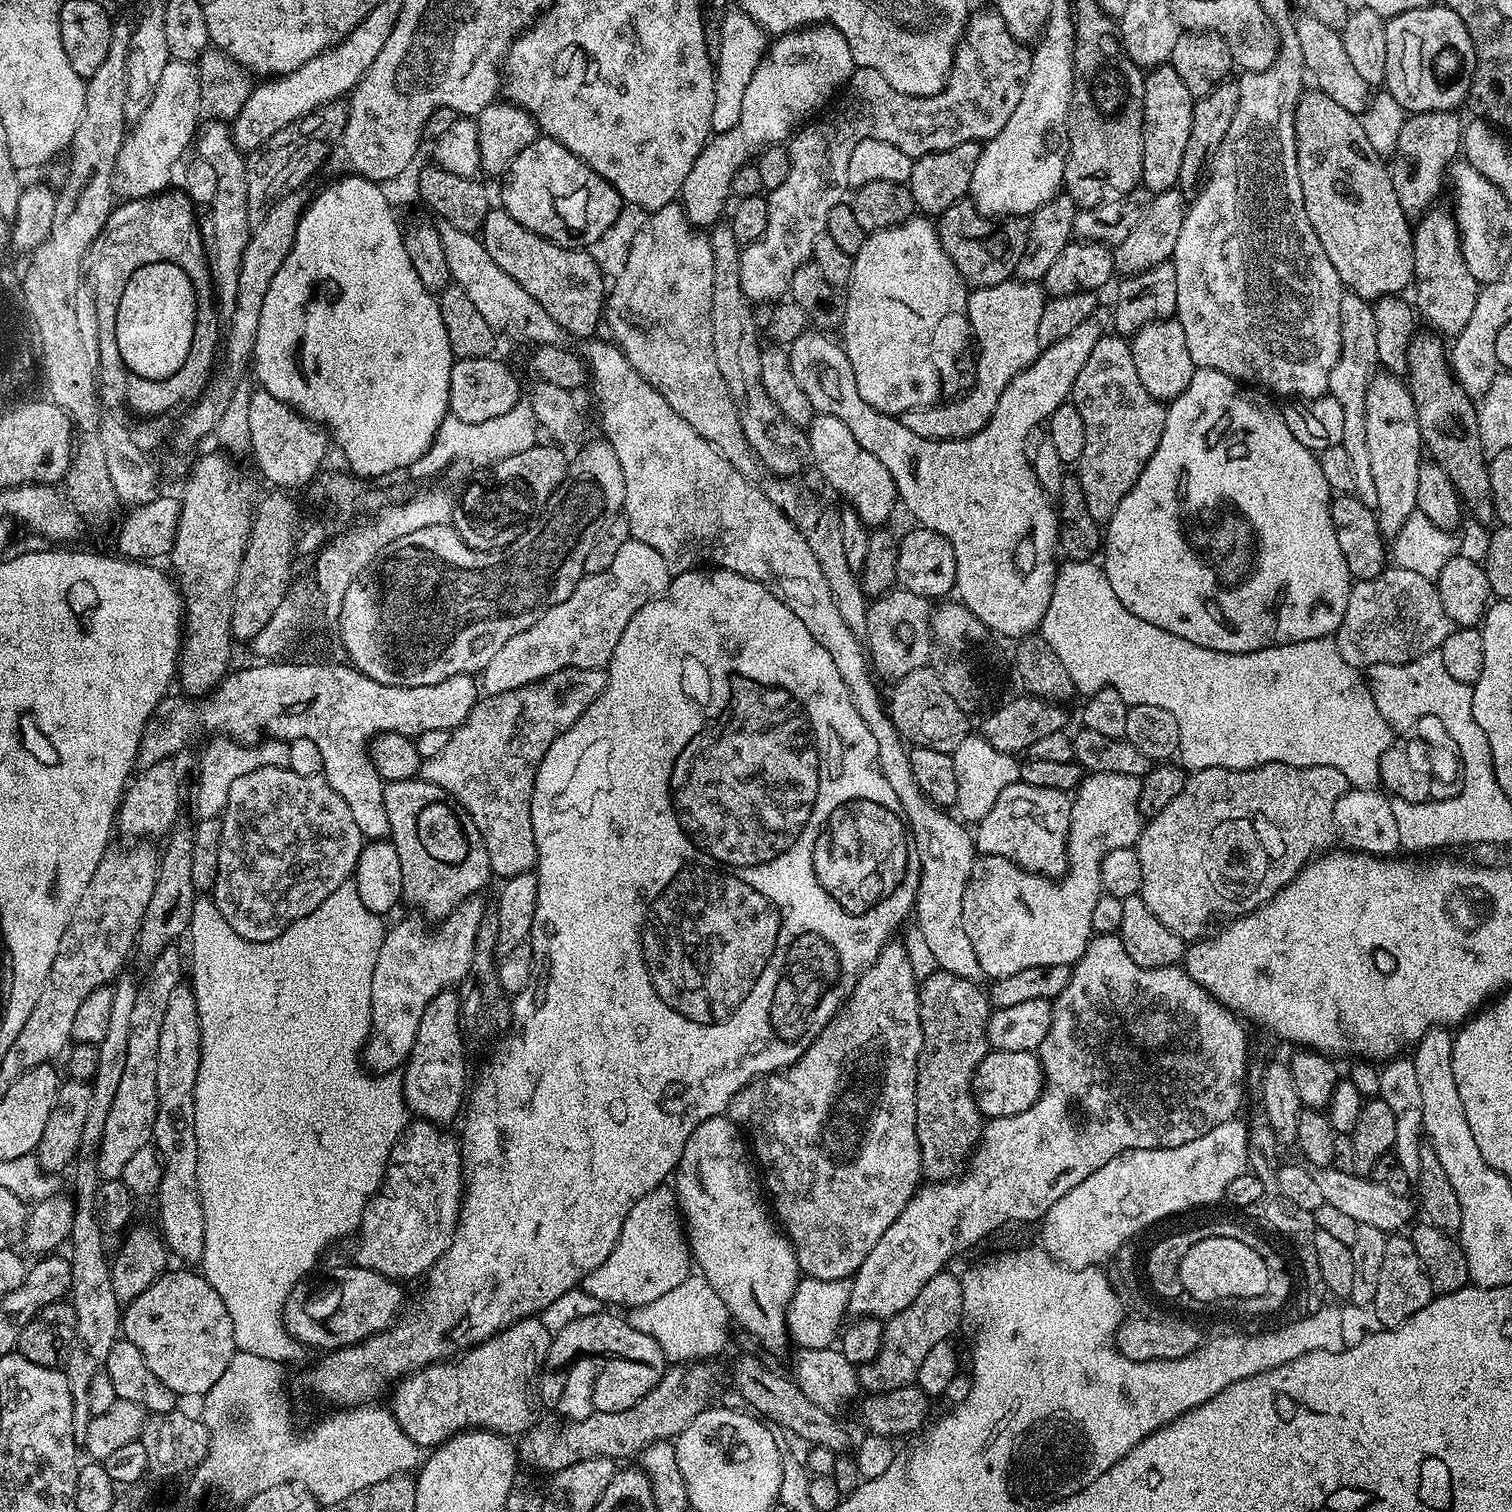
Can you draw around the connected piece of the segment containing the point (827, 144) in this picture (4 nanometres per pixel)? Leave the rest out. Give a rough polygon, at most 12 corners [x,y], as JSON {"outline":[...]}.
{"outline":[[995,11],[969,19],[938,94],[857,67],[836,109],[787,141],[746,298],[789,295],[858,142],[915,158],[990,141],[1031,51]]}

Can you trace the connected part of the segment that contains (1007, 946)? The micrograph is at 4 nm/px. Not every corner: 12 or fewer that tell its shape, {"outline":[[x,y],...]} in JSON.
{"outline":[[1141,777],[1072,796],[1055,880],[981,855],[962,926],[988,978],[1073,965],[1100,863],[1140,839]]}

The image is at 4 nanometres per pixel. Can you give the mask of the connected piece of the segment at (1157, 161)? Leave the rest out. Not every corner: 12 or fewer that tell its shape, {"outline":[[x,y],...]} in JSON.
{"outline":[[1172,63],[1144,77],[1143,187],[1177,187],[1194,98]]}

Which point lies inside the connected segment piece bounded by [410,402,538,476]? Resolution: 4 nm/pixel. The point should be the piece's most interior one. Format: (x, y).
(513, 433)

